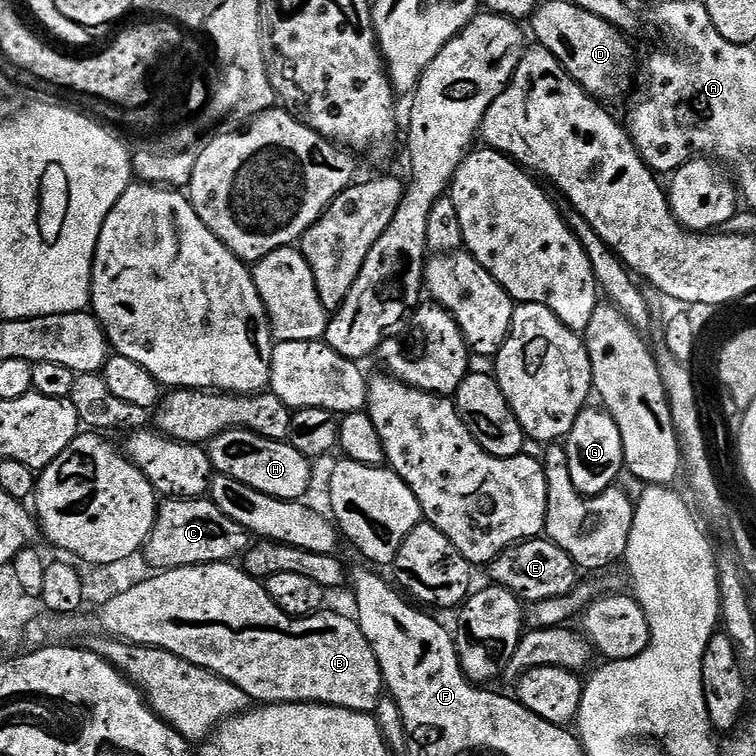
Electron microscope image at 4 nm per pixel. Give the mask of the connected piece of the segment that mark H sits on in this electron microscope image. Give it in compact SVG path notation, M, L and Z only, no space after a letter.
M237 428L234 431L224 431L209 441L206 451L213 469L219 475L246 482L246 486L254 486L254 490L262 490L262 494L297 502L303 501L307 494L312 465L309 457L302 455L291 442L262 438L245 428Z

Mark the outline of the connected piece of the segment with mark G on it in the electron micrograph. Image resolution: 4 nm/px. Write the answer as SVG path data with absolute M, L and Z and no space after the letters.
M586 406L581 410L566 437L570 482L574 482L574 490L578 490L582 496L602 494L617 483L620 473L625 469L618 422L614 422L612 415L603 407L592 407Z

